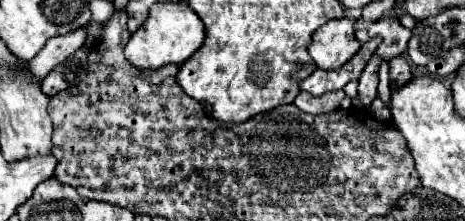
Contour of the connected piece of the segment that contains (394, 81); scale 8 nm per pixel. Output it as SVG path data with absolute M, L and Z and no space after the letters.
M396 56L390 60L390 88L400 88L402 84L410 82L412 80L412 70L410 70L410 64L402 58L402 56Z

